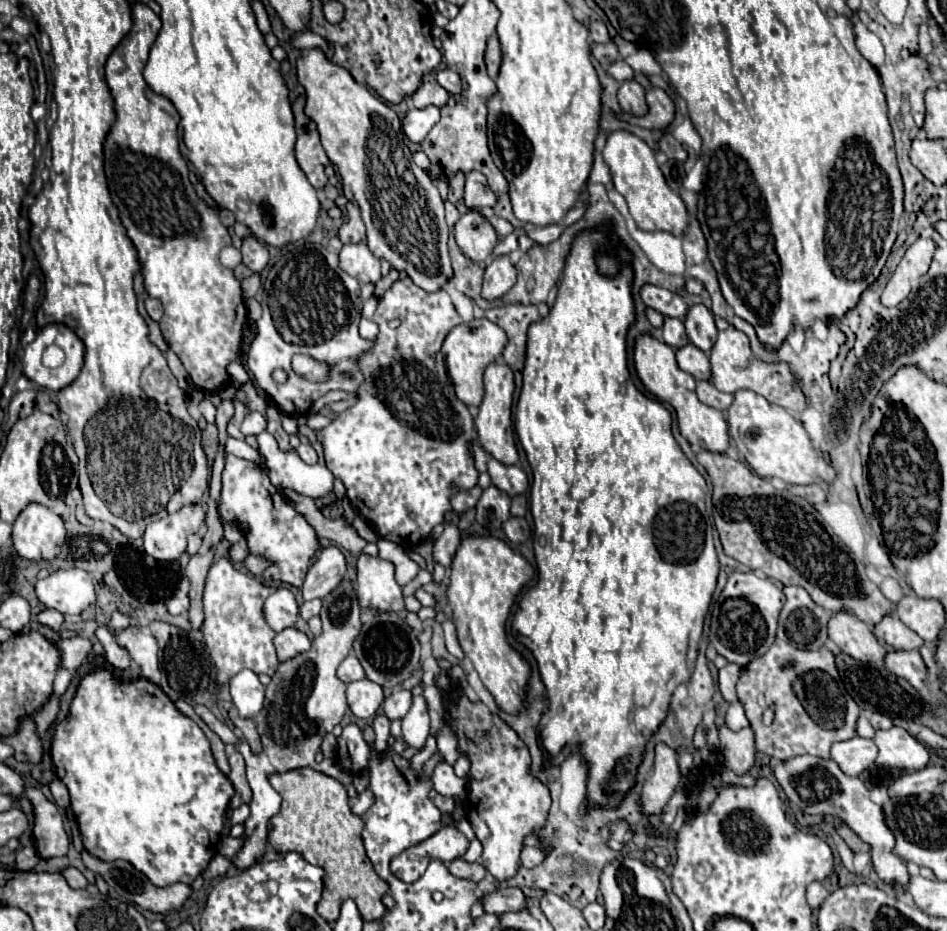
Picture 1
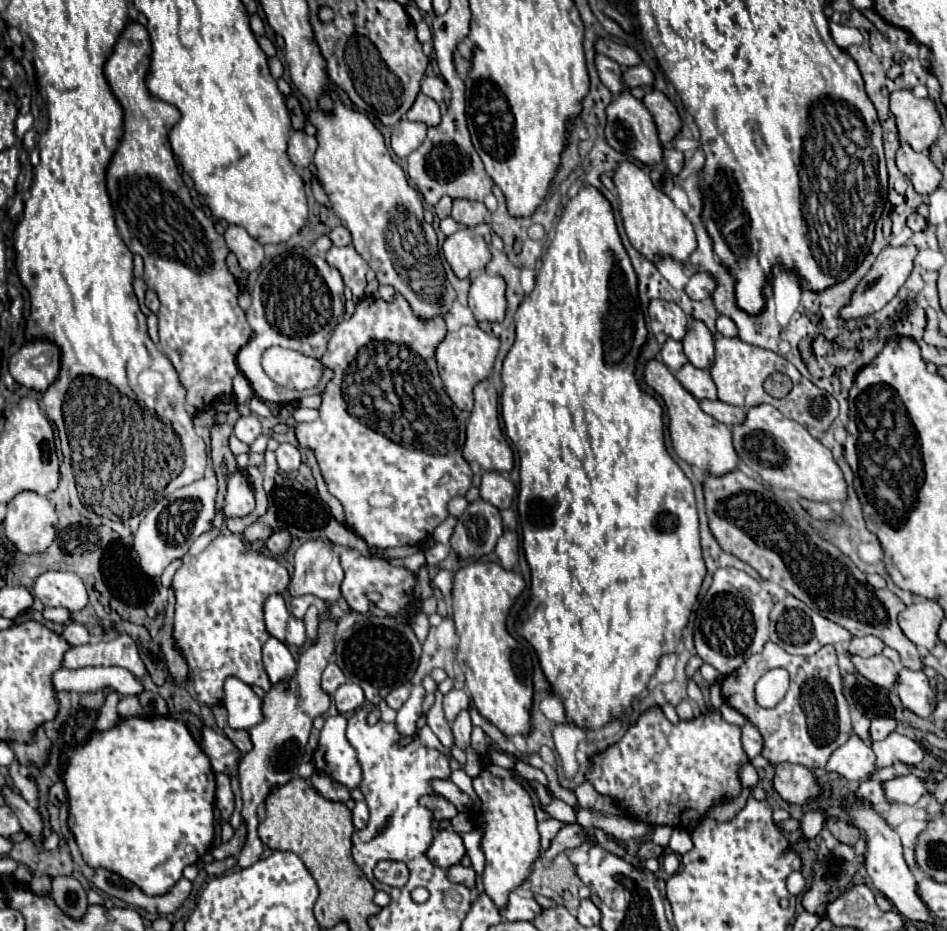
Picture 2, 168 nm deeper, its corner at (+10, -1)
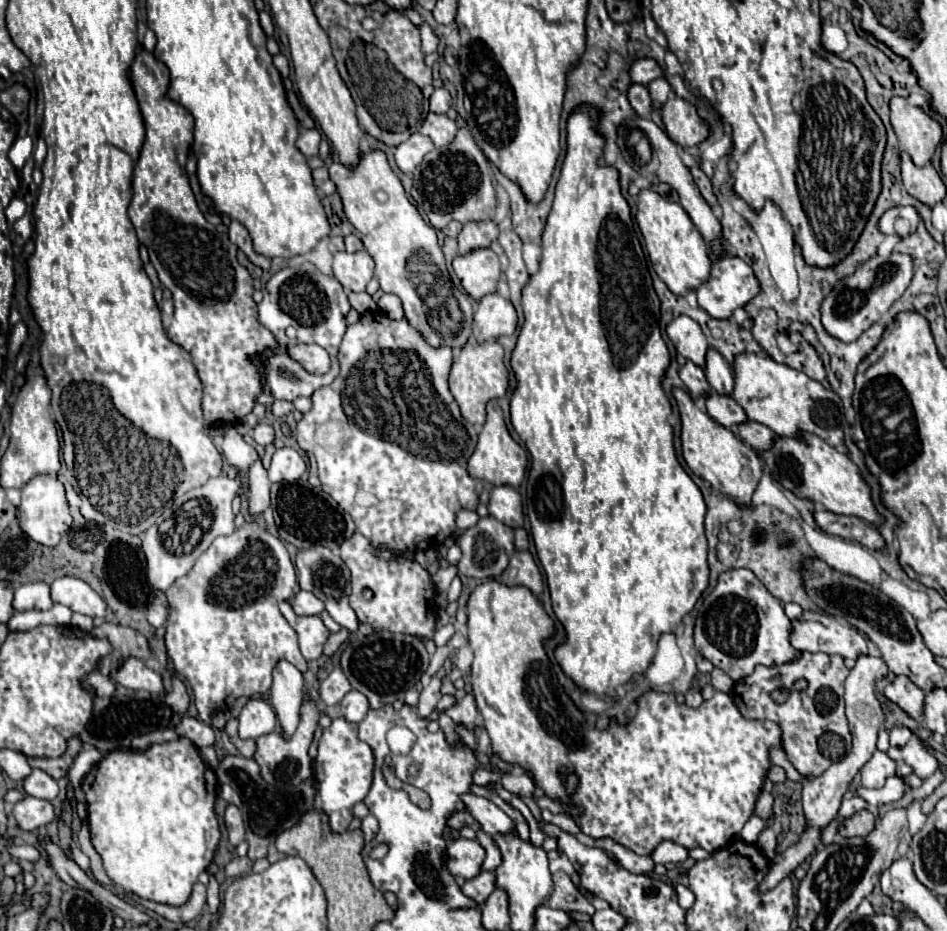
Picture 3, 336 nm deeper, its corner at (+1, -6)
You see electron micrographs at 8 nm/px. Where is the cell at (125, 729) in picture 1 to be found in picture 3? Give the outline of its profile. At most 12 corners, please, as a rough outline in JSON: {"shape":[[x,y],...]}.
{"shape":[[188,738],[86,774],[92,844],[124,892],[186,904],[220,840]]}

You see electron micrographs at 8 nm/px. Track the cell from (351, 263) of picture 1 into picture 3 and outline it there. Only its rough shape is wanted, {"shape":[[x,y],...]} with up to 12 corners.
{"shape":[[366,250],[334,254],[334,276],[364,292],[374,260]]}

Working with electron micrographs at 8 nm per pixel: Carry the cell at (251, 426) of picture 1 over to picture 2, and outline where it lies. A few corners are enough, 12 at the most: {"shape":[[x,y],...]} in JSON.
{"shape":[[257,415],[239,417],[233,433],[243,443],[261,435]]}

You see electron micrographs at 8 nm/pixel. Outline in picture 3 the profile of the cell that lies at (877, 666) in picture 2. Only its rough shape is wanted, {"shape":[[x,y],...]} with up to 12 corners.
{"shape":[[896,676],[884,696],[914,720],[922,720],[924,692]]}

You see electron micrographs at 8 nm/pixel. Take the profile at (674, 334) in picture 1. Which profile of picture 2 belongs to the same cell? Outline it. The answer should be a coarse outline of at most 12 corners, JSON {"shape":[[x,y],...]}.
{"shape":[[667,339],[661,361],[677,371],[687,363],[681,343]]}

